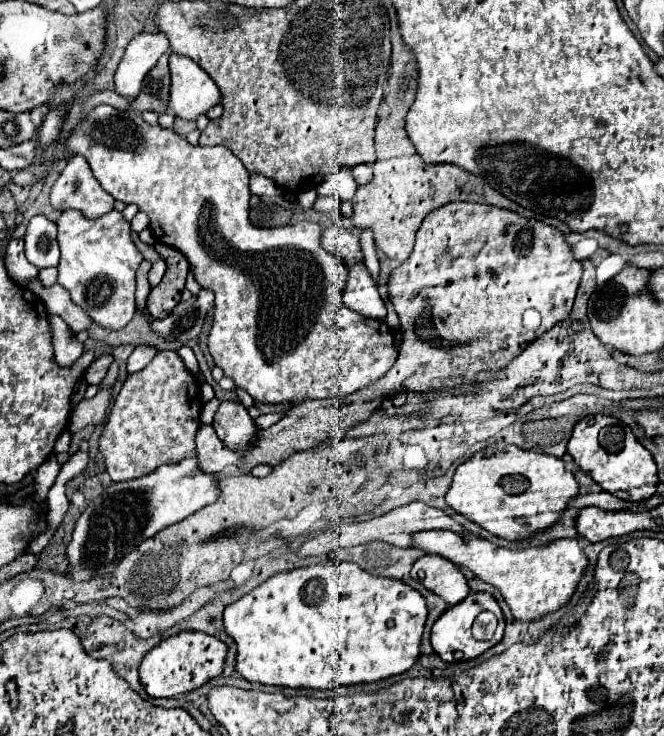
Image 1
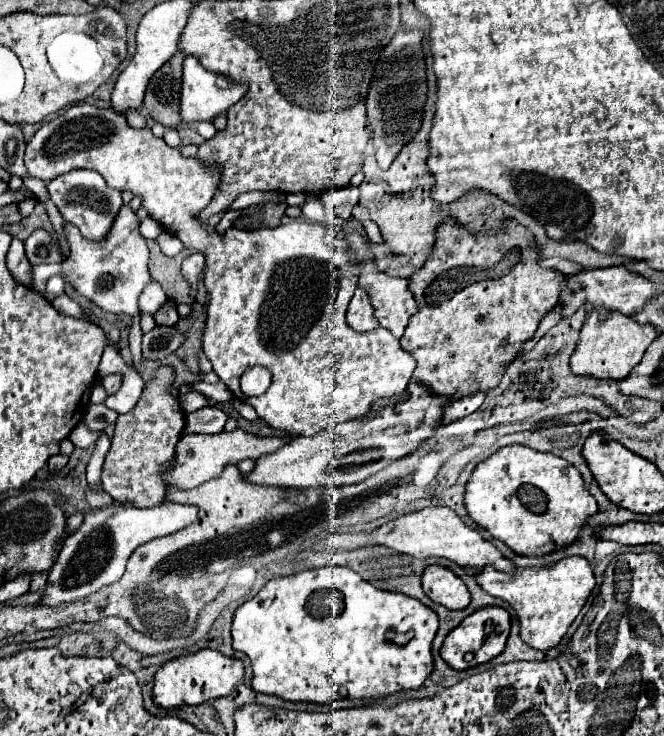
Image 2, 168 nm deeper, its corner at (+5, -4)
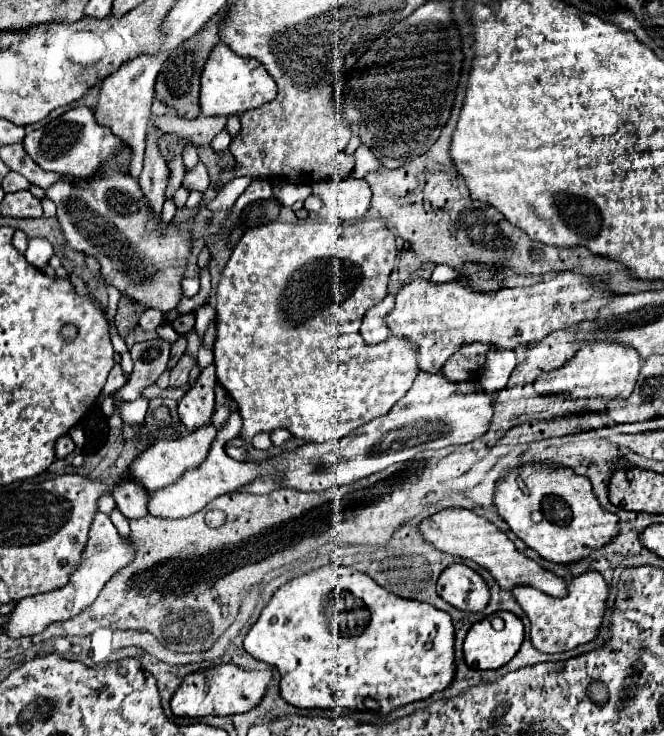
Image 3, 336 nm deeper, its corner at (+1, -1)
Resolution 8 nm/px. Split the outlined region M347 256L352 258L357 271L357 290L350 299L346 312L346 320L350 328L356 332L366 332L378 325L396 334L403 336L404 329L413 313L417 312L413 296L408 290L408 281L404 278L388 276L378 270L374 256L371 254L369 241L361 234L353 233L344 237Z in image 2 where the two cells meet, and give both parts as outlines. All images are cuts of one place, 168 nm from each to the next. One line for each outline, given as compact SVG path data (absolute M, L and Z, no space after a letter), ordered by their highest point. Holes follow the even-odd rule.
M353 233L344 237L346 243L347 256L352 258L357 271L357 288L364 289L370 296L371 303L374 306L377 322L390 333L397 337L403 336L404 329L413 313L417 312L413 296L408 290L408 281L404 278L388 276L378 270L374 256L371 254L369 241L361 234Z
M360 288L355 290L354 296L350 299L345 318L348 326L356 332L366 332L379 325L370 296Z

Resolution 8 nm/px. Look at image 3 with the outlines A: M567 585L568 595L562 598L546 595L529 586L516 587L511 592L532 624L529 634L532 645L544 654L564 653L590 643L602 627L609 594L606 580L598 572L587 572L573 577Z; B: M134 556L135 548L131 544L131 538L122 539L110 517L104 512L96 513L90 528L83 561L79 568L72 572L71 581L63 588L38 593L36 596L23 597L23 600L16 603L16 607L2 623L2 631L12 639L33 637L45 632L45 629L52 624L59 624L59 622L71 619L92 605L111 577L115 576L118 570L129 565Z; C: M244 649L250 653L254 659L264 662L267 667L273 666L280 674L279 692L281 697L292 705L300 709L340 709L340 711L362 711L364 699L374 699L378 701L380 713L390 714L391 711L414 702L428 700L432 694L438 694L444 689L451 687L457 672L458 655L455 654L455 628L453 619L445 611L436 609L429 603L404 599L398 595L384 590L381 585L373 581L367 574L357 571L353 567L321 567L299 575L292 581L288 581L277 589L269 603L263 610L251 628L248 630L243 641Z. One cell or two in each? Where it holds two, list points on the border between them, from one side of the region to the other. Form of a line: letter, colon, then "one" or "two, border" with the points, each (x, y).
A: one
B: one
C: one

